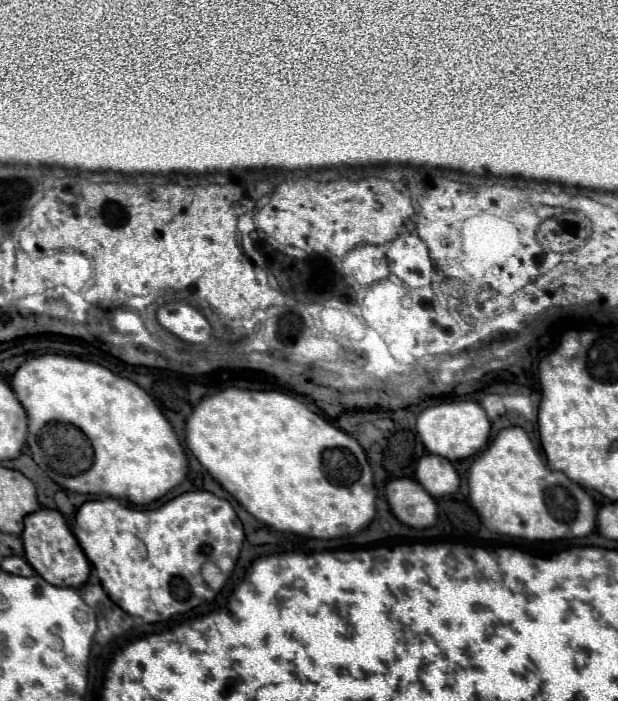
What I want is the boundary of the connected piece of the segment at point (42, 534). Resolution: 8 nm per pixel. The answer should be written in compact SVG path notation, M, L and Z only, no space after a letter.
M40 508L24 518L24 550L26 550L26 560L28 564L52 586L62 586L62 588L80 588L90 574L90 564L86 556L82 554L82 548L70 528L66 526L62 514L58 510L48 510Z

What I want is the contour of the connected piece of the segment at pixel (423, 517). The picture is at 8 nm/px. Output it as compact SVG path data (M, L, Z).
M396 478L386 484L392 514L406 526L430 528L436 522L436 502L414 478Z

